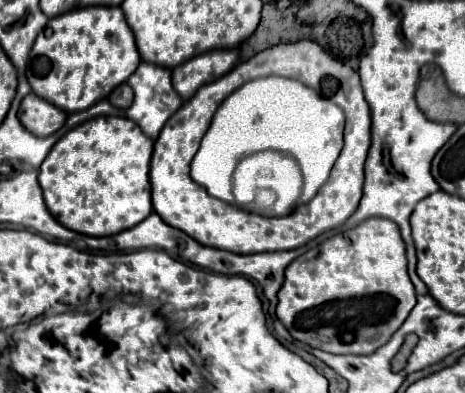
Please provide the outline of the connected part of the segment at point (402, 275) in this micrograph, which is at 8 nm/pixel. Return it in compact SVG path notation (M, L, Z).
M370 217L346 233L326 239L316 251L306 251L288 265L284 285L278 291L276 315L294 339L314 349L336 355L370 355L394 335L414 305L416 293L408 277L406 247L398 225L384 217Z

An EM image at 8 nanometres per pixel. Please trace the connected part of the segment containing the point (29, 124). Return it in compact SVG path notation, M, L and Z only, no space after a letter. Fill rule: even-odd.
M28 93L20 103L18 119L30 133L38 137L48 137L64 125L66 113L56 105L50 105L48 101L44 101L42 97Z

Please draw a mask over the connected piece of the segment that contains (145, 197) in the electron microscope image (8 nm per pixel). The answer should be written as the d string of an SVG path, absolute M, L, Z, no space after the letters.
M94 117L68 131L48 153L38 181L50 213L68 229L106 237L152 213L148 167L152 141L128 117Z

